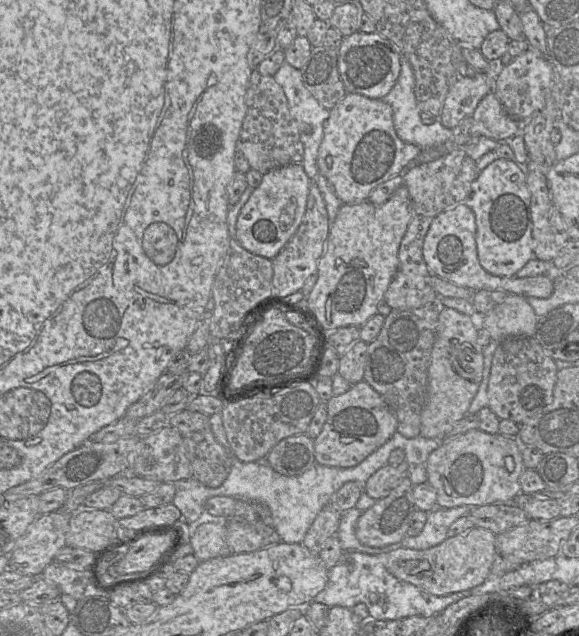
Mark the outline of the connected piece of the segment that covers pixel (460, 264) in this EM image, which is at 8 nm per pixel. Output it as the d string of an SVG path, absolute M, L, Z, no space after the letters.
M464 203L446 209L433 218L423 243L423 258L431 275L438 276L470 290L500 290L525 298L545 299L554 291L553 280L548 275L534 277L500 277L488 273L480 265L476 246L476 218Z

